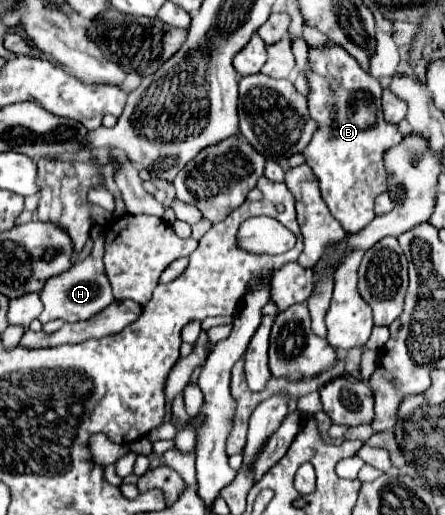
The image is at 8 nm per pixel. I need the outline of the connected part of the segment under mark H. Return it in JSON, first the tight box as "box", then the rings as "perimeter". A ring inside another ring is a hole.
{"box":[39,226,113,322],"perimeter":[[[95,226],[90,236],[93,240],[93,252],[83,260],[77,262],[71,270],[67,270],[67,274],[59,274],[55,278],[49,278],[45,288],[41,290],[41,302],[43,302],[43,312],[39,316],[39,320],[51,322],[55,318],[63,320],[63,322],[81,322],[81,320],[89,320],[95,314],[99,314],[103,308],[107,308],[113,302],[113,294],[111,294],[111,284],[107,280],[105,274],[105,266],[103,266],[104,243],[105,237],[103,228]]]}

